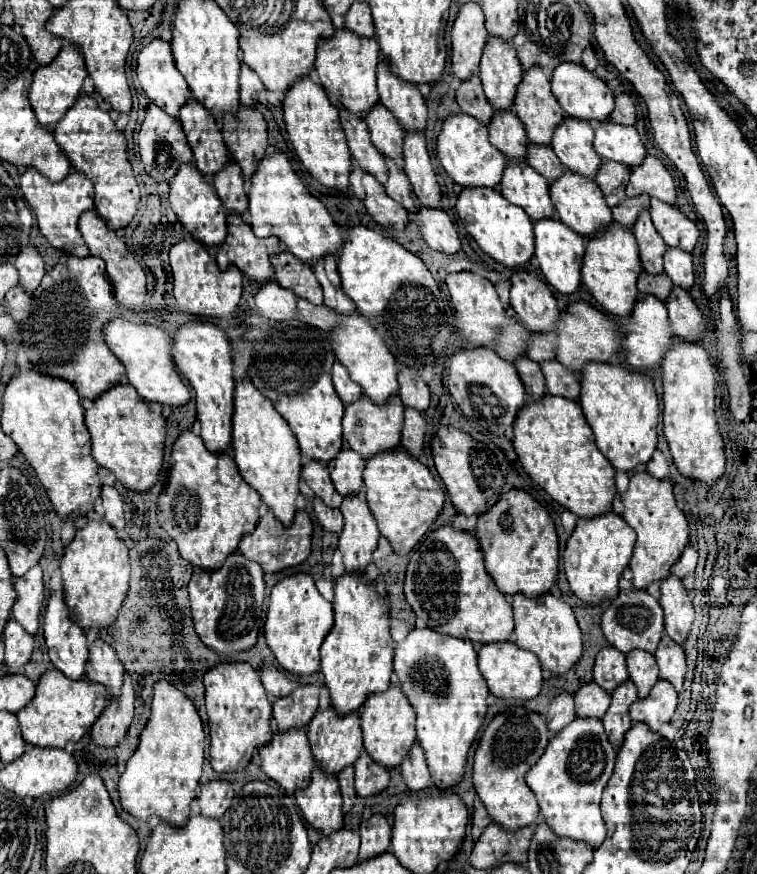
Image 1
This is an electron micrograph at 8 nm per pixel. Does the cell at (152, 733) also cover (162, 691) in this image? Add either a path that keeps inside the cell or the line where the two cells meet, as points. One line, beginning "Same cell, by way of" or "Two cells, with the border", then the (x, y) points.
Same cell, by way of (158, 701)

